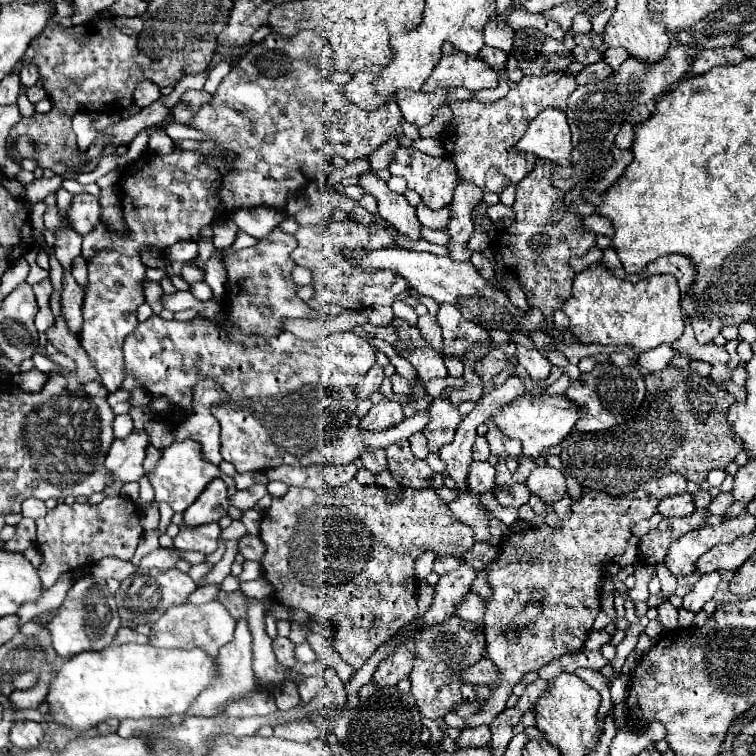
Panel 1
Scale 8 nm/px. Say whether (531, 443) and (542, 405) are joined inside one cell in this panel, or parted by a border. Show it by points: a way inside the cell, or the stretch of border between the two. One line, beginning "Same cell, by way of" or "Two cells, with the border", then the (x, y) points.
Same cell, by way of (534, 443), (534, 432), (540, 421)

